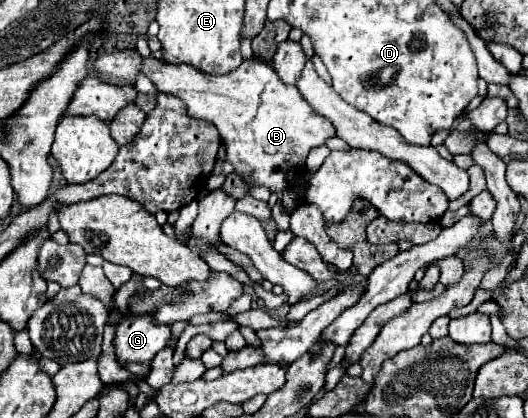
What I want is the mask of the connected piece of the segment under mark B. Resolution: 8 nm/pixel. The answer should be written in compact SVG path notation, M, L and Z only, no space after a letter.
M123 50L113 54L103 52L95 68L103 78L125 80L137 80L137 72L141 70L151 78L157 90L181 98L189 114L213 122L227 146L227 162L235 166L247 190L267 186L281 192L287 172L303 164L311 148L323 146L335 136L335 126L313 110L295 86L283 84L271 66L255 58L243 60L237 70L225 76L207 76L187 64L165 64L153 56L143 60L137 50Z

